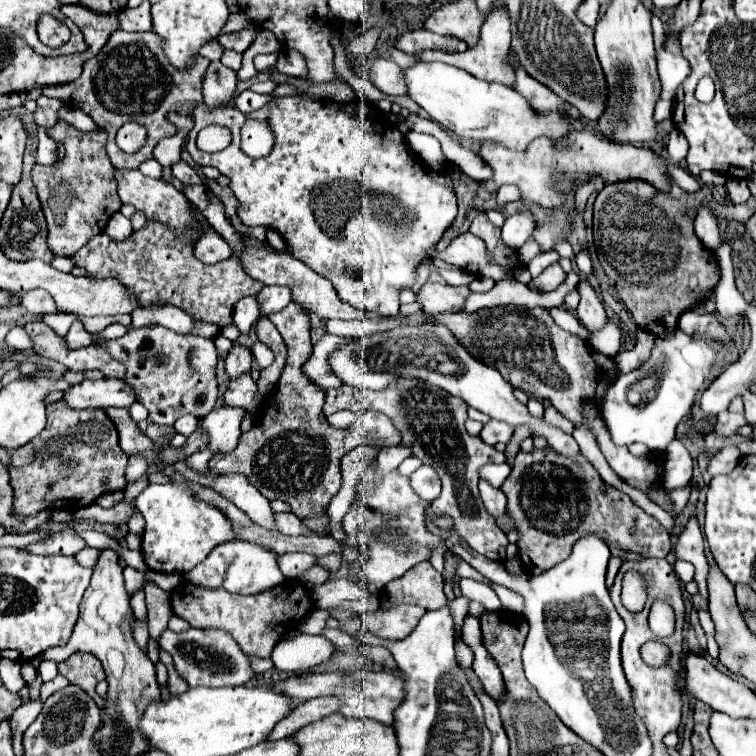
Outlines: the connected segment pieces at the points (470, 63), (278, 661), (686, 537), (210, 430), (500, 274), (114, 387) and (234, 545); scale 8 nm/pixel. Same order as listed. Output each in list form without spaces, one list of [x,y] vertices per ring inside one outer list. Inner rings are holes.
[[[493,10],[489,14],[489,18],[485,20],[483,28],[481,28],[481,40],[479,44],[471,50],[465,50],[463,54],[447,54],[443,50],[423,50],[413,54],[415,60],[423,60],[423,62],[431,62],[431,60],[439,60],[445,64],[451,64],[455,68],[461,68],[465,72],[469,72],[471,76],[477,76],[479,80],[485,82],[501,82],[505,86],[511,86],[515,82],[515,70],[507,64],[507,50],[509,50],[509,42],[511,42],[511,30],[509,30],[509,16],[505,10]]]
[[[299,634],[293,640],[281,640],[271,654],[275,668],[283,672],[305,674],[309,668],[325,662],[333,654],[333,644],[323,636]]]
[[[691,518],[683,532],[679,534],[677,546],[675,546],[677,560],[687,560],[695,566],[695,582],[699,588],[699,594],[705,598],[707,592],[707,558],[705,558],[705,546],[703,546],[703,534],[699,530],[697,518]]]
[[[231,406],[213,408],[203,420],[203,430],[209,434],[209,448],[217,452],[235,450],[237,440],[241,436],[239,426],[245,414],[247,414],[245,408],[231,408]]]
[[[465,232],[465,234],[459,234],[457,238],[453,238],[451,244],[439,256],[441,256],[441,260],[445,260],[461,270],[473,272],[477,276],[493,278],[495,282],[505,280],[505,278],[513,278],[513,270],[507,266],[495,264],[487,256],[483,240],[479,240],[471,232]]]
[[[83,380],[63,392],[63,402],[69,408],[129,408],[137,400],[125,380]]]
[[[235,540],[235,542],[225,542],[215,548],[201,564],[197,564],[193,570],[183,574],[185,582],[191,582],[201,588],[223,588],[231,594],[259,594],[265,590],[271,590],[285,582],[285,576],[277,568],[275,554],[269,552],[263,546],[245,542],[245,540]]]

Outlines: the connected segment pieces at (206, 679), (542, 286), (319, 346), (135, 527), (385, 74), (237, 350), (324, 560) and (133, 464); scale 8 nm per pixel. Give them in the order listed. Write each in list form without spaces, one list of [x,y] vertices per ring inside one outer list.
[[[191,628],[191,636],[177,634],[177,632],[163,632],[159,638],[159,646],[173,656],[179,676],[185,678],[191,688],[193,686],[215,686],[215,688],[217,686],[241,686],[253,676],[247,654],[243,654],[237,642],[227,632],[221,632],[221,630]]]
[[[551,264],[549,268],[545,268],[537,278],[533,278],[527,286],[535,288],[539,292],[551,292],[555,290],[559,284],[563,284],[565,280],[565,272],[561,270],[559,264]]]
[[[325,334],[315,346],[313,346],[313,352],[309,356],[309,360],[303,364],[303,374],[317,386],[321,388],[323,392],[327,392],[329,388],[339,388],[341,382],[339,378],[331,372],[329,364],[327,364],[327,354],[335,348],[339,348],[341,344],[347,344],[351,342],[349,338],[339,338],[339,336],[333,336],[333,334]]]
[[[135,509],[131,520],[127,523],[129,533],[142,534],[145,528],[145,520],[139,510]]]
[[[373,58],[371,68],[367,68],[371,84],[375,84],[387,96],[403,96],[405,84],[401,80],[401,68],[393,60]]]
[[[235,344],[227,358],[225,358],[225,368],[227,368],[227,374],[229,378],[237,378],[239,374],[251,370],[251,362],[253,362],[253,356],[251,356],[251,350],[247,346],[241,346],[241,344]]]
[[[337,552],[335,554],[327,554],[327,556],[321,556],[321,558],[317,558],[317,566],[323,566],[331,574],[335,574],[339,570],[339,566],[341,566],[341,556]]]
[[[129,456],[129,462],[127,462],[127,482],[135,482],[141,474],[145,474],[147,470],[147,460],[143,460],[141,456]]]

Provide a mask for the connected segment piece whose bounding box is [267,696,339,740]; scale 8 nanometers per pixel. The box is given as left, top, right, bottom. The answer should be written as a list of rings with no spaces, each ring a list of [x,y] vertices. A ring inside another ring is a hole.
[[[335,696],[301,702],[295,708],[291,708],[291,714],[287,714],[283,720],[279,720],[279,724],[271,730],[271,736],[267,736],[267,740],[287,738],[289,734],[297,732],[299,728],[303,728],[315,720],[321,720],[323,716],[329,716],[337,710],[339,710],[339,700]]]

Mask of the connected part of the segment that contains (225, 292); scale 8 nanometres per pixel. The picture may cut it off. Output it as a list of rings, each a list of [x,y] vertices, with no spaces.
[[[147,222],[139,232],[125,242],[115,242],[105,234],[95,236],[77,254],[73,254],[77,266],[87,270],[93,278],[117,278],[123,282],[141,302],[151,306],[157,300],[173,304],[191,316],[213,322],[217,326],[231,324],[233,304],[245,296],[255,296],[263,284],[251,280],[237,260],[223,260],[219,264],[203,264],[193,256],[191,240],[177,240],[171,230],[159,222]]]

